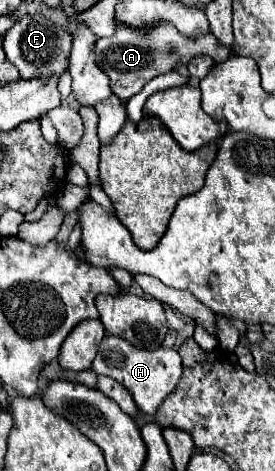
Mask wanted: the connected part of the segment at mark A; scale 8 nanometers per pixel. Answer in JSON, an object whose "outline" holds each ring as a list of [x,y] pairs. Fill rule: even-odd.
{"outline":[[[158,22],[158,26],[150,30],[150,34],[138,34],[138,30],[130,30],[130,26],[118,26],[114,36],[110,36],[110,44],[106,44],[104,48],[104,58],[100,60],[100,66],[112,82],[112,92],[118,98],[128,100],[130,96],[138,94],[142,86],[154,76],[176,70],[180,64],[188,64],[200,54],[222,62],[230,56],[230,48],[220,44],[214,34],[202,34],[202,38],[186,38],[184,34],[178,34],[178,30],[170,26],[170,22]]]}

